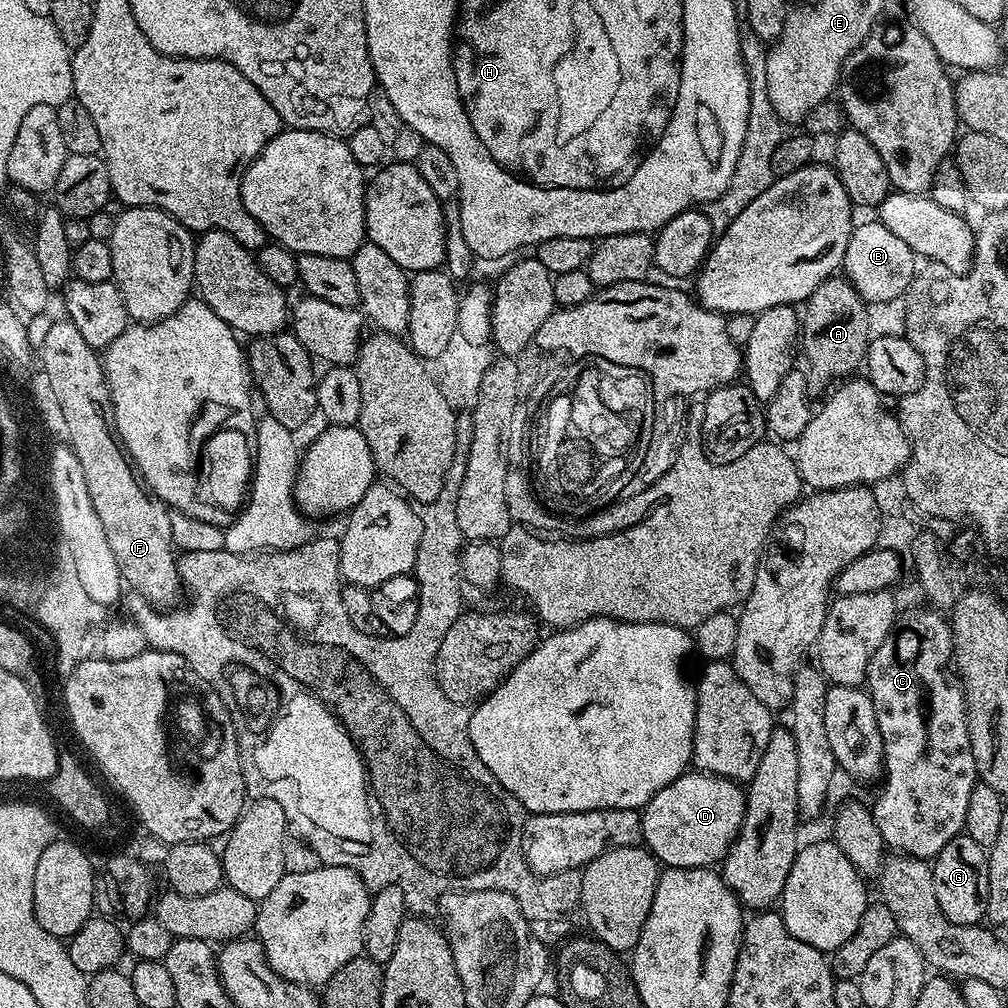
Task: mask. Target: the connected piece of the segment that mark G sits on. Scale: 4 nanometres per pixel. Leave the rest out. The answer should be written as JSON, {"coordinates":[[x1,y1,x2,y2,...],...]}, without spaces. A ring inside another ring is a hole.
{"coordinates":[[967,834,956,836,931,861,934,895,950,922,980,924,988,915,988,854,985,845]]}

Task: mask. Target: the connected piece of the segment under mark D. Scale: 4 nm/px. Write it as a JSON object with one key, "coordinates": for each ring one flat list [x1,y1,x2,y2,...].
{"coordinates":[[689,770,685,772,683,776,679,776,674,782,670,782,670,786,658,790,658,794,654,794,654,798,650,798,650,802,644,805,640,818,640,835,648,851,656,857,661,865,670,868,706,868,709,866,716,866,723,861,724,855,728,852,728,847,736,841,736,835,742,826,742,818,744,817,745,810,746,792,737,781,727,780,721,776,711,776,708,772]]}

